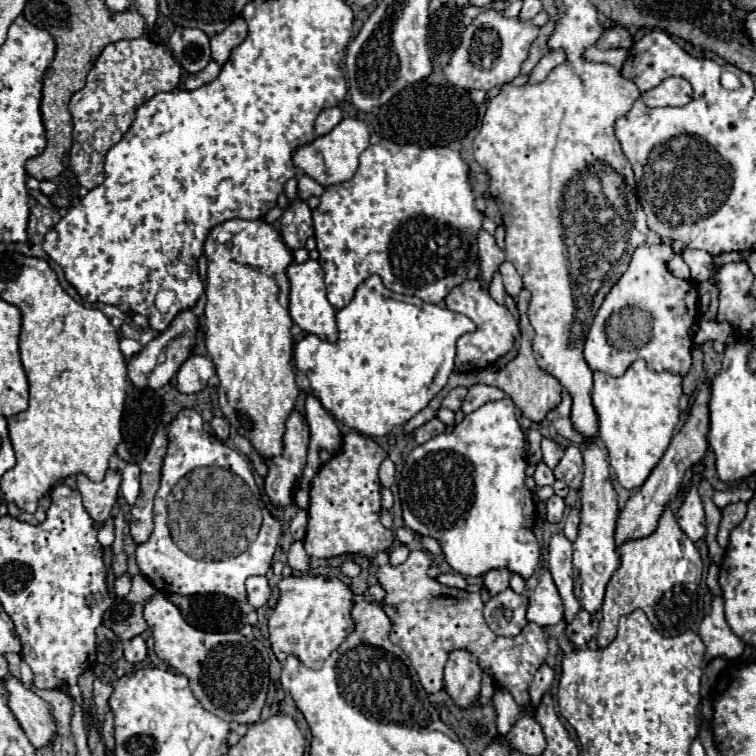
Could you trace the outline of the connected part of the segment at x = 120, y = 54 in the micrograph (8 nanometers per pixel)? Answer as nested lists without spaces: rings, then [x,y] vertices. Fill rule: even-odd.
[[[147,35],[139,37],[139,39],[109,43],[101,51],[101,55],[97,57],[95,65],[91,67],[91,71],[87,75],[85,87],[81,91],[77,91],[69,101],[69,111],[73,115],[73,125],[75,125],[73,127],[73,147],[69,153],[69,167],[83,187],[93,189],[93,187],[101,185],[101,181],[105,179],[105,173],[103,173],[105,155],[113,145],[117,145],[121,141],[123,133],[131,127],[137,107],[141,107],[145,101],[149,101],[159,91],[173,91],[179,85],[179,79],[181,79],[181,67],[173,59],[173,53],[163,43],[157,43],[157,41],[149,39]]]

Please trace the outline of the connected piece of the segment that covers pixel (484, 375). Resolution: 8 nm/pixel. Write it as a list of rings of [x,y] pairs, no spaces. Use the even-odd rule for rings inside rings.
[[[523,289],[523,291],[519,293],[519,297],[517,297],[519,327],[521,327],[521,333],[523,333],[523,339],[521,339],[521,347],[519,347],[517,357],[515,357],[505,369],[501,369],[501,371],[481,369],[481,371],[477,371],[477,373],[453,373],[453,375],[449,377],[445,389],[441,389],[441,393],[437,393],[437,397],[433,397],[433,401],[431,401],[421,413],[417,413],[417,417],[413,417],[413,419],[405,425],[405,431],[413,431],[413,429],[421,427],[423,423],[427,423],[429,419],[433,419],[433,417],[437,415],[437,409],[441,407],[443,397],[445,397],[453,387],[457,387],[457,385],[471,387],[473,383],[491,383],[491,385],[503,389],[503,391],[513,399],[513,403],[521,409],[521,413],[523,413],[527,419],[531,419],[531,421],[543,421],[545,415],[561,403],[561,385],[559,385],[559,381],[557,381],[555,377],[547,375],[545,371],[541,371],[539,365],[537,365],[537,361],[535,361],[535,357],[533,357],[531,341],[533,341],[535,331],[533,331],[533,327],[531,327],[531,323],[529,323],[529,319],[527,319],[527,305],[529,305],[529,291]]]

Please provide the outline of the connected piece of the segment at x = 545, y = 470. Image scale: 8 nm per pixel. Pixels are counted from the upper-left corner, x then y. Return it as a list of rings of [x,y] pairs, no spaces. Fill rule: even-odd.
[[[539,461],[539,463],[537,463],[533,479],[535,479],[535,483],[537,483],[539,487],[543,487],[543,485],[553,485],[553,481],[555,481],[553,471],[551,471],[543,461]]]

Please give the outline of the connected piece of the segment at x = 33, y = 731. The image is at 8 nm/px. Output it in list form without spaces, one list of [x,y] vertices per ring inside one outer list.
[[[7,673],[3,677],[3,689],[7,693],[7,705],[21,729],[33,743],[33,747],[43,747],[55,737],[55,719],[49,705],[31,689],[25,689],[17,677]]]

